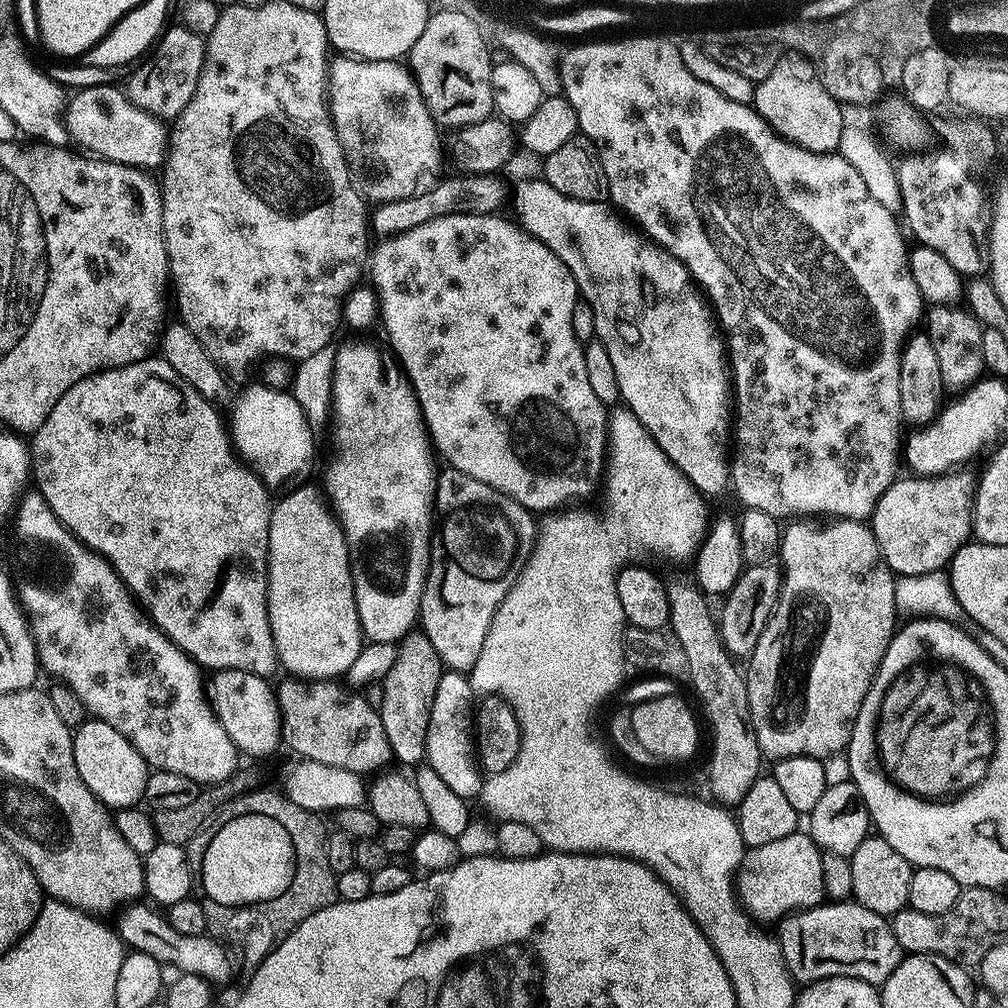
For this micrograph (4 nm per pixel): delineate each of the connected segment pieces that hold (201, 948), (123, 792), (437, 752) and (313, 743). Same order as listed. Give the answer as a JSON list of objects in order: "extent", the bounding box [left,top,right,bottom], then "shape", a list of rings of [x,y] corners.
[{"extent":[114,902,234,986],"shape":[[[132,902],[127,905],[128,908],[120,916],[120,921],[114,924],[115,931],[118,933],[121,940],[124,941],[125,945],[131,951],[141,952],[142,954],[150,954],[150,958],[159,960],[161,965],[168,966],[168,964],[173,964],[174,967],[180,968],[181,973],[189,972],[190,974],[198,974],[199,976],[204,976],[213,985],[219,986],[219,984],[224,984],[232,976],[232,964],[234,968],[234,960],[232,960],[228,955],[230,955],[229,949],[225,947],[221,941],[213,940],[211,936],[205,934],[198,937],[187,937],[185,934],[178,934],[177,930],[168,921],[167,915],[155,912],[157,909],[155,907],[147,908],[146,905],[140,904],[141,902]]]},{"extent":[72,719,150,809],"shape":[[[85,719],[75,729],[72,749],[82,782],[86,782],[86,786],[90,786],[92,793],[109,809],[130,808],[144,800],[150,765],[117,728],[105,720]]]},{"extent":[426,671,482,801],"shape":[[[445,671],[438,682],[434,705],[434,738],[429,739],[426,764],[464,801],[482,792],[482,772],[474,751],[474,693],[465,673]]]},{"extent":[275,678,392,774],"shape":[[[288,678],[275,689],[276,704],[280,708],[280,735],[283,743],[288,743],[288,748],[292,752],[297,752],[297,757],[322,762],[326,766],[334,766],[342,770],[359,772],[361,774],[375,773],[383,769],[387,760],[392,755],[392,747],[386,738],[386,730],[382,726],[382,718],[379,711],[375,710],[366,702],[363,694],[352,696],[353,689],[330,680],[310,680],[307,678]]]}]

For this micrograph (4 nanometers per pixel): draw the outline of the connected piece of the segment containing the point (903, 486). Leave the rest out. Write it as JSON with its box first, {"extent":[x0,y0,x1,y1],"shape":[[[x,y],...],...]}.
{"extent":[870,474,974,577],"shape":[[[960,474],[935,478],[897,478],[878,498],[870,527],[884,561],[897,577],[920,576],[947,569],[952,556],[973,535],[974,480]]]}

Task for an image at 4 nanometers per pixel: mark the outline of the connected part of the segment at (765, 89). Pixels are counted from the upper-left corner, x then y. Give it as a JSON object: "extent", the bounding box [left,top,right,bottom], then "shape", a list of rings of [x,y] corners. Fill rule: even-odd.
{"extent":[754,55,846,154],"shape":[[[781,55],[774,70],[770,70],[770,74],[766,74],[766,78],[756,84],[754,107],[757,114],[783,140],[810,152],[832,154],[837,151],[839,138],[846,125],[845,109],[840,101],[829,94],[826,86],[822,86],[815,66],[805,56]]]}

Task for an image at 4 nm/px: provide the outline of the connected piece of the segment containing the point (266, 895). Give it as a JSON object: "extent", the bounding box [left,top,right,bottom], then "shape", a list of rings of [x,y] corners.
{"extent":[198,816,296,906],"shape":[[[243,816],[226,822],[226,826],[215,829],[212,833],[212,841],[207,850],[202,854],[204,865],[198,868],[198,876],[204,879],[204,896],[219,904],[235,904],[247,906],[250,904],[263,904],[265,900],[278,898],[286,886],[294,878],[296,869],[296,855],[294,846],[290,842],[290,834],[286,834],[285,828],[278,826],[274,818],[265,816]]]}

